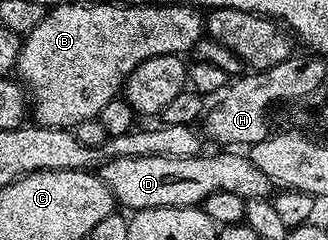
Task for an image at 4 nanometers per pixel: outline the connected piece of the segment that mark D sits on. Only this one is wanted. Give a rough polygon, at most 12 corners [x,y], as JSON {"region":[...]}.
{"region":[[237,151],[112,157],[99,176],[129,211],[246,201],[273,186]]}

